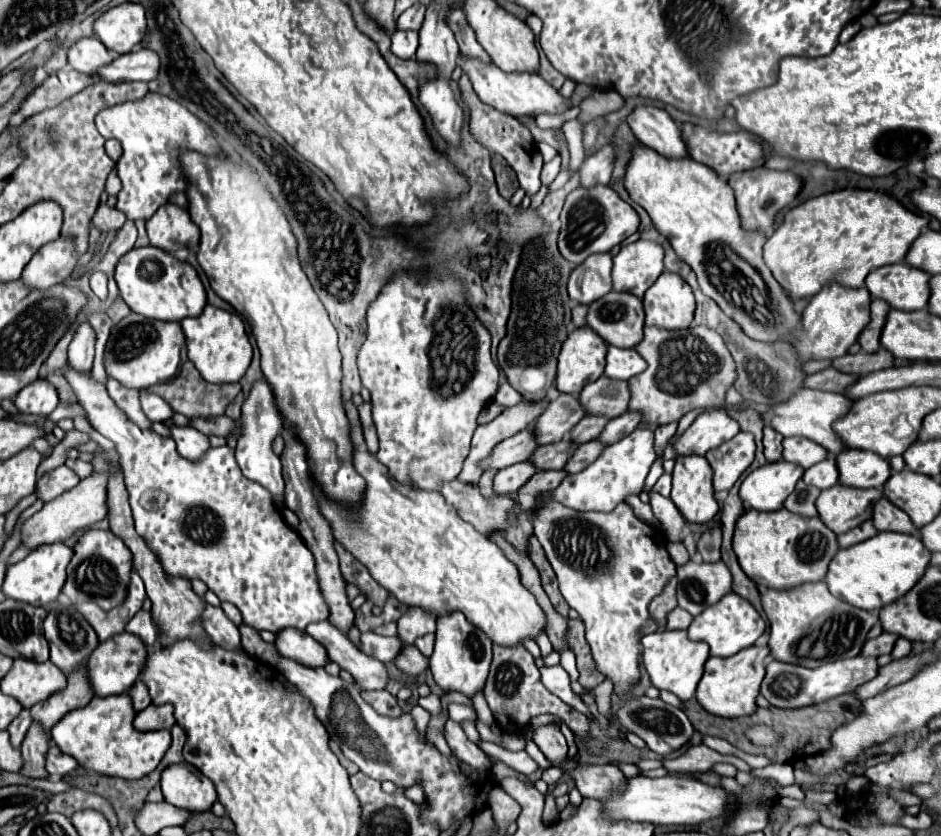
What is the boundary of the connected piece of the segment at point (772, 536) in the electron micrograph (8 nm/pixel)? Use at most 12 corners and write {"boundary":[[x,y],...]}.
{"boundary":[[747,510],[741,570],[775,590],[821,582],[839,544],[819,518]]}

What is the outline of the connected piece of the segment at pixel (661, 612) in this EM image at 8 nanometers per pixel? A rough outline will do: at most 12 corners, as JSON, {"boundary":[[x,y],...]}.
{"boundary":[[673,576],[665,590],[649,604],[649,614],[659,628],[665,628],[667,614],[677,606]]}

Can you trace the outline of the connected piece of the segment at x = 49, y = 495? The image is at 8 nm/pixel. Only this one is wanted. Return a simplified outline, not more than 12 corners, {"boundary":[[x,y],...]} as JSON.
{"boundary":[[59,466],[37,482],[43,502],[77,486],[77,474]]}

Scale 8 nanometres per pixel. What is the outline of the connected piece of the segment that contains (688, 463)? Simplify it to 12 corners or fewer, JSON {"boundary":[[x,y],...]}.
{"boundary":[[703,456],[675,458],[671,500],[687,522],[719,512]]}

